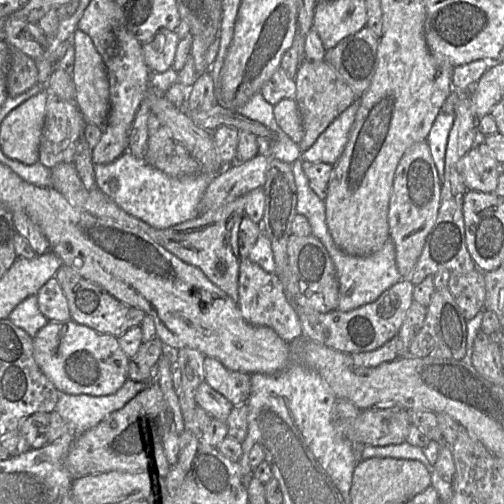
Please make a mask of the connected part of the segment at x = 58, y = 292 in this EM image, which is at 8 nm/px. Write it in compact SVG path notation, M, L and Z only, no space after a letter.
M56 276L51 277L36 295L38 307L49 321L66 321L71 318L66 296Z

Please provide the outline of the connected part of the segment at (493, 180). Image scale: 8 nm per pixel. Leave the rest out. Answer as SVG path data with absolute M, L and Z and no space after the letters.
M475 145L460 160L459 171L468 191L494 192L498 185L500 164L484 145Z

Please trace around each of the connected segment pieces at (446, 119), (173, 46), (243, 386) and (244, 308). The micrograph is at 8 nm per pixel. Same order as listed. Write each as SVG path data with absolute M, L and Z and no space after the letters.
M440 111L427 137L431 156L442 186L444 182L446 148L454 121L455 115L445 114Z
M160 29L148 43L143 44L144 59L151 72L165 72L173 67L180 40L176 31Z
M205 357L205 382L234 406L246 403L250 395L250 375L226 368L218 359Z
M249 257L239 259L238 307L243 318L252 325L273 329L287 343L302 338L300 319L288 298L285 287L277 273L269 273Z

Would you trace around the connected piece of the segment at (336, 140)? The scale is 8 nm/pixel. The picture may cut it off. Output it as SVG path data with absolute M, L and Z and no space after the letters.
M358 99L325 129L309 149L301 153L300 160L302 162L336 164L348 142L359 106Z

